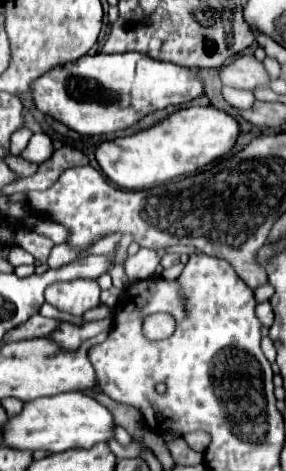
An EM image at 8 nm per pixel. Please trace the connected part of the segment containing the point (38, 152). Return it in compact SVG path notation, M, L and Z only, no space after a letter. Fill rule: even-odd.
M33 133L33 137L29 139L29 145L21 151L21 157L39 165L45 159L49 159L51 153L53 153L51 139L45 133Z

